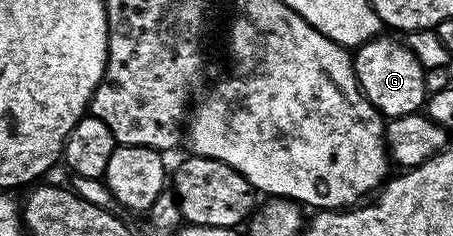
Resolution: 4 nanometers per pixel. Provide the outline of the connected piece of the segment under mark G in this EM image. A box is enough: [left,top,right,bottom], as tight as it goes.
[352,34,427,117]

